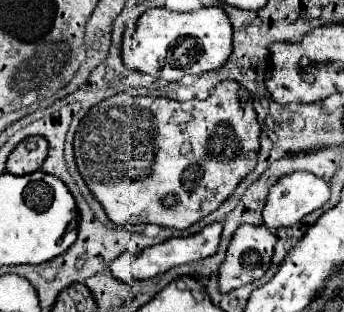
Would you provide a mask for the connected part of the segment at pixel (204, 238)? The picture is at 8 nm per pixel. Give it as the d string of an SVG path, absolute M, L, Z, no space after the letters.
M214 222L214 224L208 224L202 232L198 234L192 234L192 236L186 236L186 238L168 238L166 242L160 242L156 246L150 246L146 248L136 260L132 260L130 264L124 264L124 254L120 258L116 258L112 264L110 264L110 270L112 274L118 278L118 280L126 280L128 284L134 282L132 278L136 280L146 280L146 278L154 278L158 274L164 274L168 272L170 268L174 266L180 266L180 264L188 264L188 262L198 262L198 260L204 260L208 256L214 256L218 252L218 246L220 246L220 234L222 234L222 222Z

